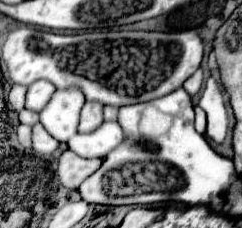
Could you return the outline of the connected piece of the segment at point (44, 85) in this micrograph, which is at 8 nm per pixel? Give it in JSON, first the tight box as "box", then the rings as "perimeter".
{"box":[26,81,54,111],"perimeter":[[[36,81],[28,87],[28,93],[26,93],[26,109],[30,111],[40,111],[48,101],[50,101],[50,95],[54,93],[54,85],[50,81]]]}

